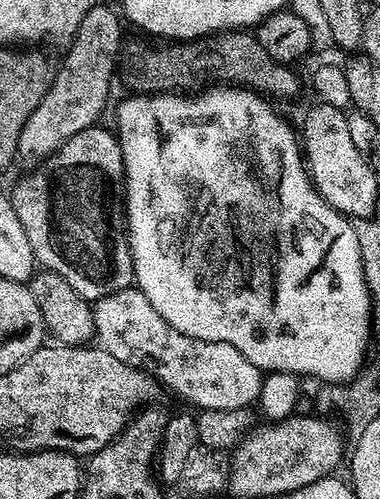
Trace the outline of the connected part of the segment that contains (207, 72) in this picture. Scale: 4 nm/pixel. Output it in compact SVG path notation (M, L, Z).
M247 30L220 32L214 38L204 38L194 42L171 42L167 48L150 48L147 44L139 44L131 53L126 53L121 64L121 76L127 79L130 91L135 94L162 94L174 92L187 94L192 90L203 90L211 85L246 86L253 92L267 98L275 96L295 96L299 92L299 80L295 77L295 68L278 64L269 54L265 54L265 46L261 46L258 35Z

